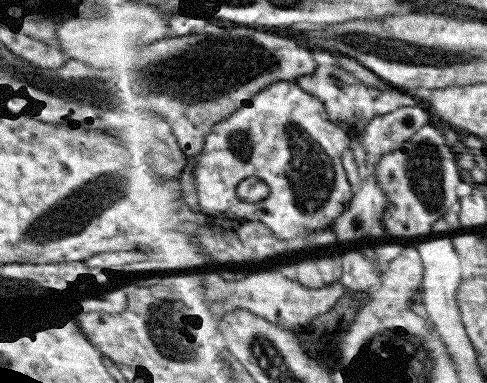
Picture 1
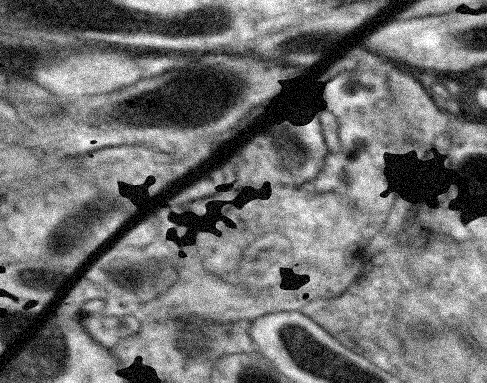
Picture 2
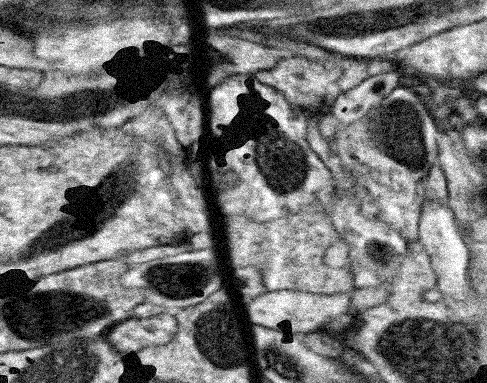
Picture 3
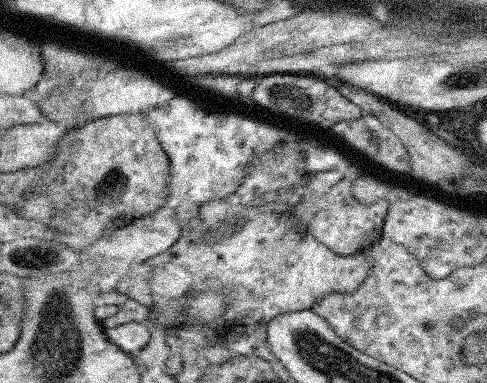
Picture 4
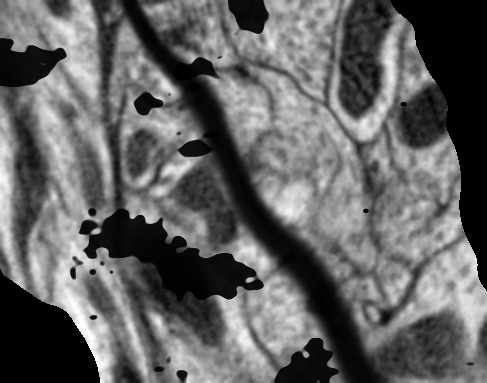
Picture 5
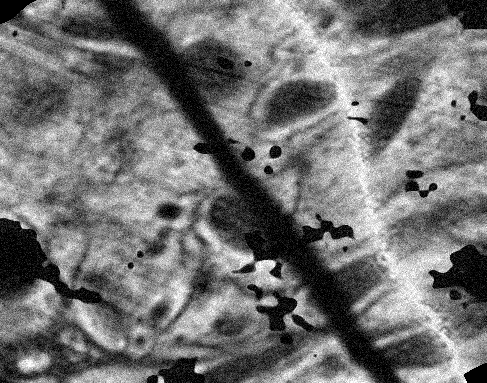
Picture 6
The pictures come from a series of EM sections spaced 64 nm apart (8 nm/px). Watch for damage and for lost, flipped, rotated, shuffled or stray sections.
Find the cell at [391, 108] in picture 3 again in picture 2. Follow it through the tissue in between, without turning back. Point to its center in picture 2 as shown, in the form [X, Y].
[412, 114]

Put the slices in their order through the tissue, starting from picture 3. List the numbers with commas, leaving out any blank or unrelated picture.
3, 1, 6, 2, 5, 4

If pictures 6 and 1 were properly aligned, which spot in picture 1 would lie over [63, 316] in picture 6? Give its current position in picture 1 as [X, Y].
[469, 191]

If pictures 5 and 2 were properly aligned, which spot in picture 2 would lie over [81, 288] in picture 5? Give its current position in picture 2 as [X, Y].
[214, 7]

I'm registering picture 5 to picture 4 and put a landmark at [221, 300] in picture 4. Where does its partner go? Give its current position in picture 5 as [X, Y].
[344, 205]

